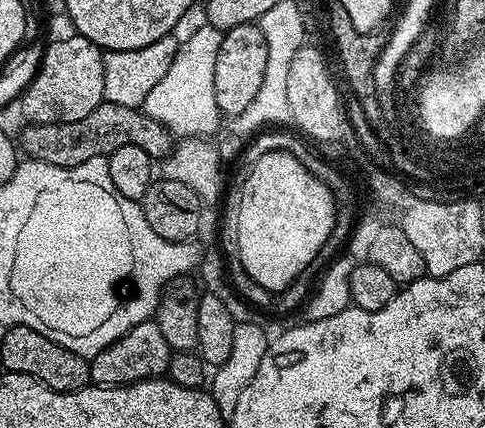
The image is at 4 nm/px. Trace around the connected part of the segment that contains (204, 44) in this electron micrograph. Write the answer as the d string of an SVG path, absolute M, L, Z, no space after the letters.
M200 24L186 40L179 43L172 66L166 75L158 82L156 87L146 96L142 110L154 121L160 122L169 131L180 138L185 137L211 137L218 128L218 122L222 120L215 100L215 68L216 56L219 54L220 44L223 41L223 31L207 24Z

